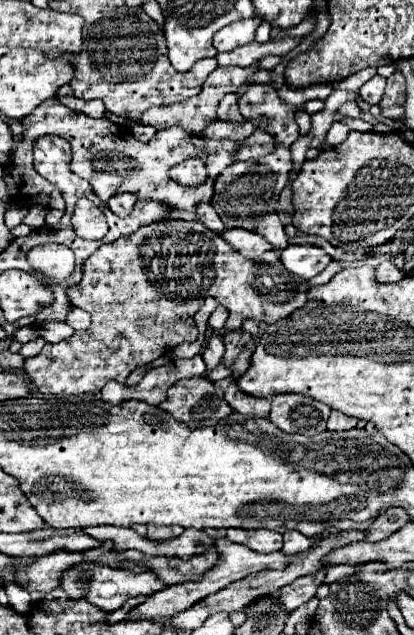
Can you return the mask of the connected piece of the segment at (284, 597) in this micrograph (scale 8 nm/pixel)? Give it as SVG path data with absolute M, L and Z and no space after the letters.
M319 571L319 575L307 575L303 579L295 579L295 583L279 591L281 603L287 607L287 611L295 611L299 605L315 597L317 587L323 583L323 579L325 579L325 571Z

